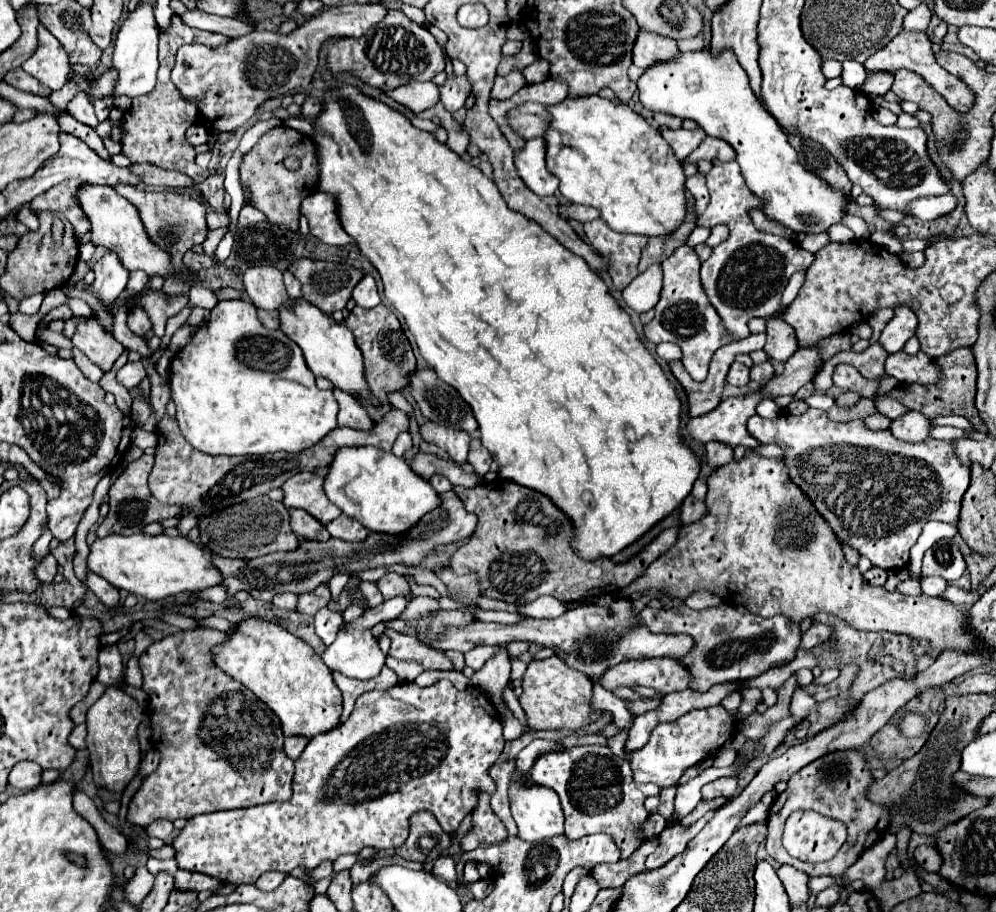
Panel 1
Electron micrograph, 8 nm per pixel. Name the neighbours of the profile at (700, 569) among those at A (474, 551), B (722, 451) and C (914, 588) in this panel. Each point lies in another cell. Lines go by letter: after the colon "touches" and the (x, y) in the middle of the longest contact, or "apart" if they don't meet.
A: touches (651, 562)
B: touches (723, 464)
C: touches (907, 594)

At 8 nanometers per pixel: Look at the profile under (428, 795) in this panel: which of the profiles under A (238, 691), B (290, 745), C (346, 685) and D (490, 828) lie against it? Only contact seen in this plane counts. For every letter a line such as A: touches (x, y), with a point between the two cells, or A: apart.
A: touches (254, 805)
B: touches (303, 750)
C: touches (351, 710)
D: touches (477, 800)

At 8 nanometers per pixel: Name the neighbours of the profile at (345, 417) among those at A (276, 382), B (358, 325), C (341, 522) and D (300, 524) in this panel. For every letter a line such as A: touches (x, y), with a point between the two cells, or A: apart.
A: touches (337, 405)
B: touches (364, 408)
C: apart
D: apart

